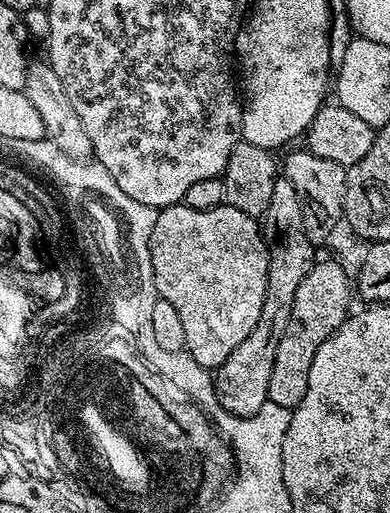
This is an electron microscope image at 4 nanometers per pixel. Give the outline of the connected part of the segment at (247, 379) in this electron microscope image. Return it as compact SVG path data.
M283 177L274 181L274 193L270 197L270 209L262 217L262 230L264 244L268 250L268 276L266 277L266 301L262 301L262 314L258 317L258 325L250 329L250 337L222 361L222 365L214 371L214 399L220 403L232 415L237 415L240 421L256 415L268 403L268 390L270 389L270 373L274 370L274 353L278 353L278 341L282 341L282 333L286 333L286 325L290 321L290 309L294 309L294 296L298 294L298 285L302 285L302 279L306 273L317 263L317 244L306 237L306 225L302 217L302 205L298 201L298 192L294 185Z

